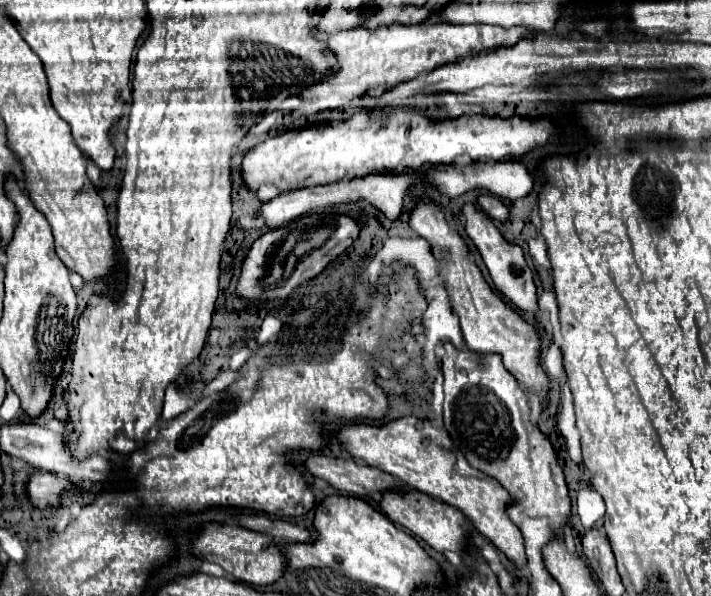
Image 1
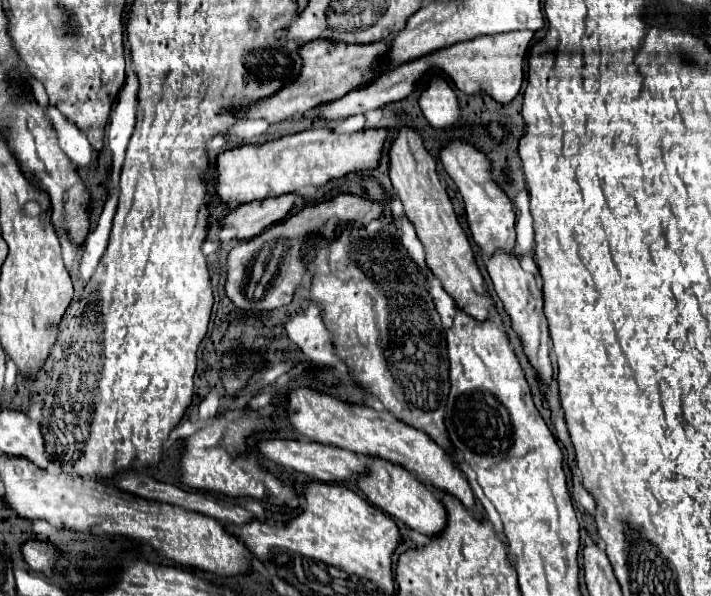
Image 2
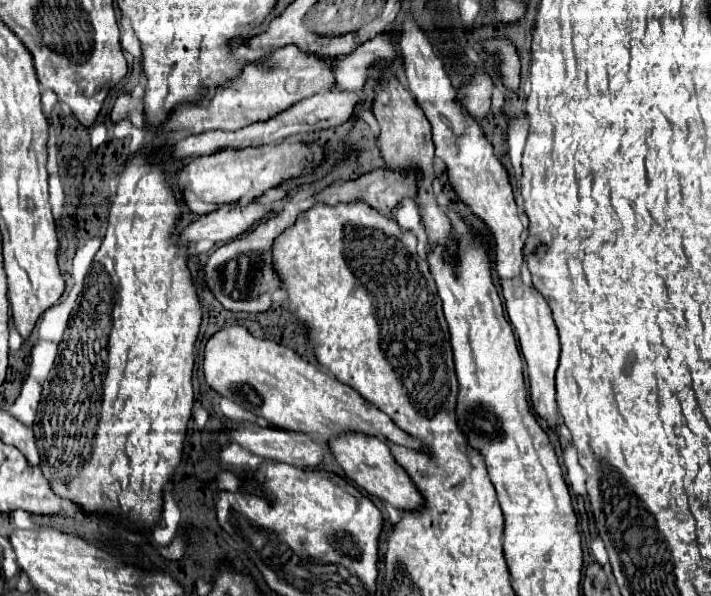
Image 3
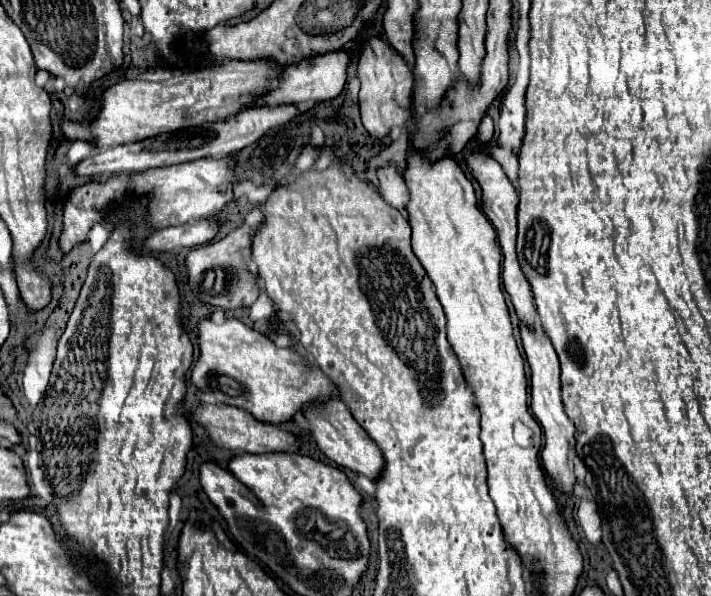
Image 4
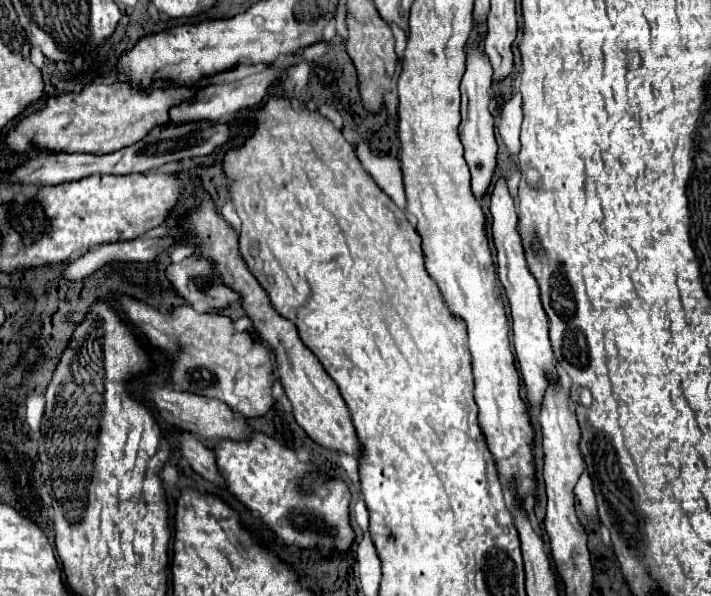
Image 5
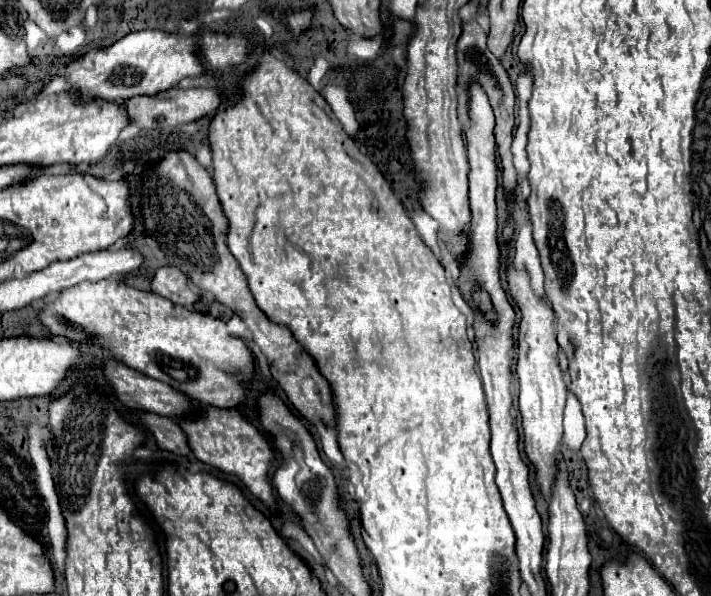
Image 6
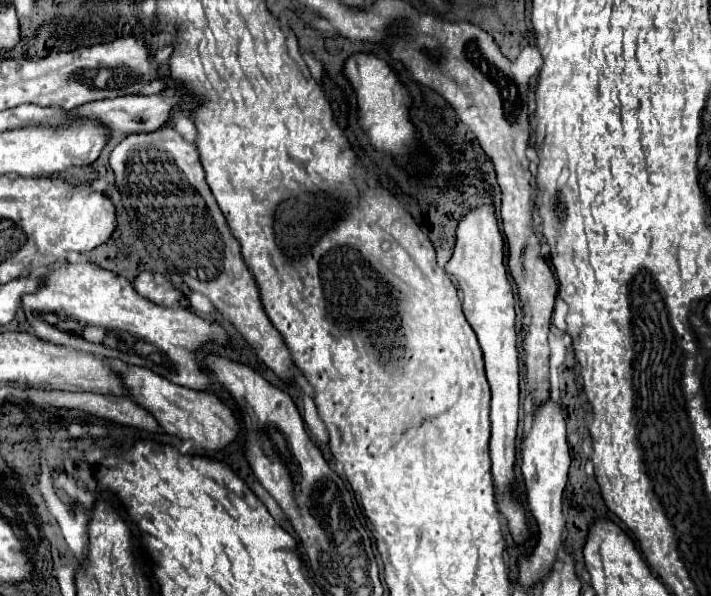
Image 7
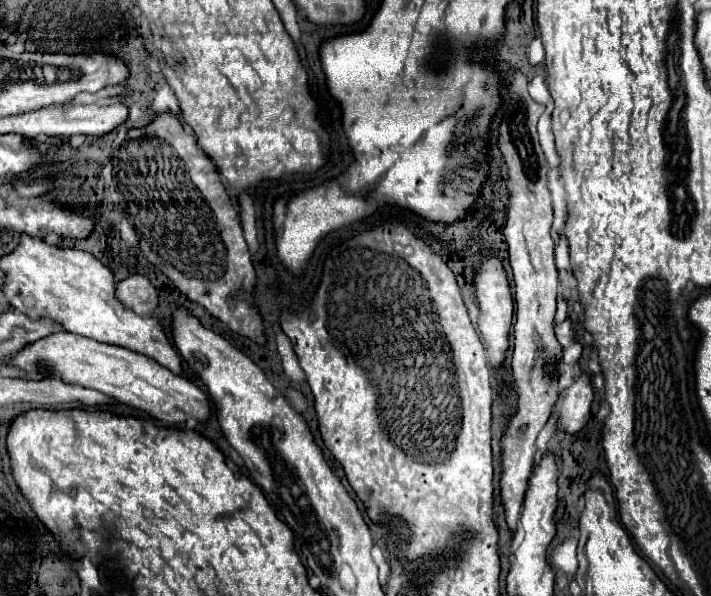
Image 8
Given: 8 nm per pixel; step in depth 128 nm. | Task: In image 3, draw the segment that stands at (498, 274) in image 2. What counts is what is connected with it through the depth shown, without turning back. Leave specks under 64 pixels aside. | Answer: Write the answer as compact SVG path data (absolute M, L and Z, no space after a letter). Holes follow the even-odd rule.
M520 278L518 280L500 280L500 284L502 284L504 300L506 300L508 318L516 330L520 350L526 360L528 378L530 378L532 410L536 416L540 416L550 426L550 430L556 432L560 426L560 414L558 414L558 406L556 406L554 376L556 376L558 358L560 358L560 344L558 344L558 334L556 334L556 326L554 326L550 308L546 304L546 300L532 286L526 286Z

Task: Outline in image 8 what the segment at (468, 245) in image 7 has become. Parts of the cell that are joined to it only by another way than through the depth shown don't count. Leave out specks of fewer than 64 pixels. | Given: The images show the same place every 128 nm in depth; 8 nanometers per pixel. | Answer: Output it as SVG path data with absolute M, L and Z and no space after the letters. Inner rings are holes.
M488 254L486 258L482 258L476 266L474 266L474 282L476 282L476 296L478 296L478 308L480 308L480 316L478 316L478 324L480 324L480 332L486 340L488 346L488 358L490 358L490 366L492 368L500 368L508 350L508 330L512 324L512 314L514 314L514 300L508 288L508 280L506 280L506 272L502 270L502 264L496 256Z

